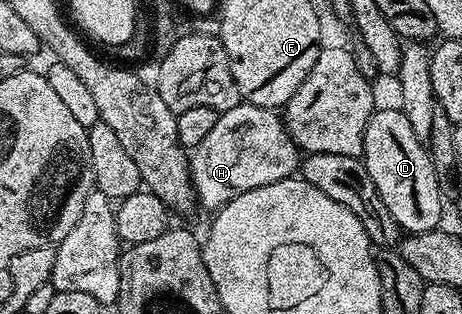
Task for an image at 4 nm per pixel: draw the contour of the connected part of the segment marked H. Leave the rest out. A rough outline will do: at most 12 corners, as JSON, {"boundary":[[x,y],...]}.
{"boundary":[[273,109],[219,113],[189,155],[199,207],[295,177],[300,151]]}

